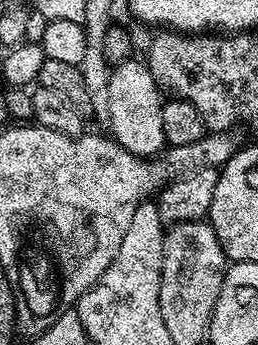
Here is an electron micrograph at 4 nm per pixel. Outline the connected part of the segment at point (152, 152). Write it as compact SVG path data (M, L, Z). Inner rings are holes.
M137 59L121 61L119 65L110 70L110 82L108 83L108 115L110 116L108 128L111 129L113 140L117 141L133 155L133 157L144 157L154 159L167 148L164 139L164 127L160 124L160 111L164 100L163 90L158 88L152 71L145 64L142 65Z

